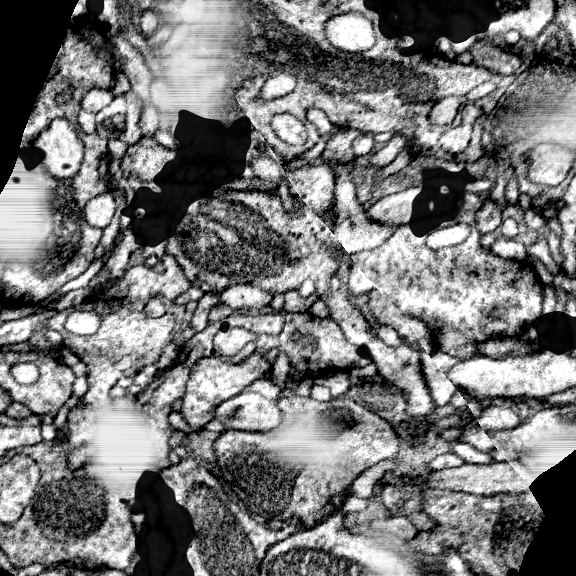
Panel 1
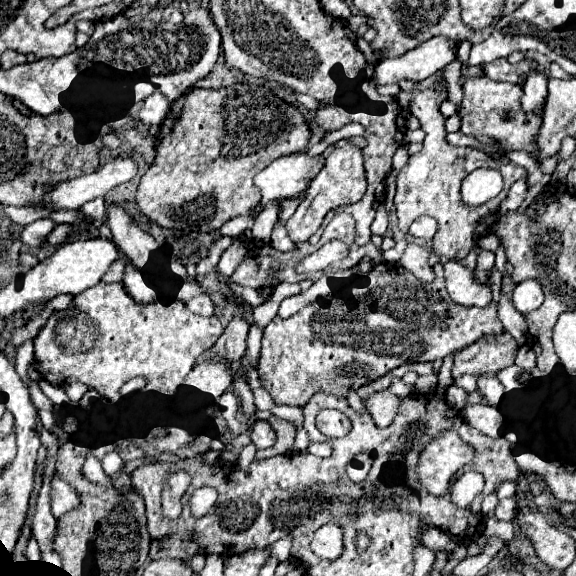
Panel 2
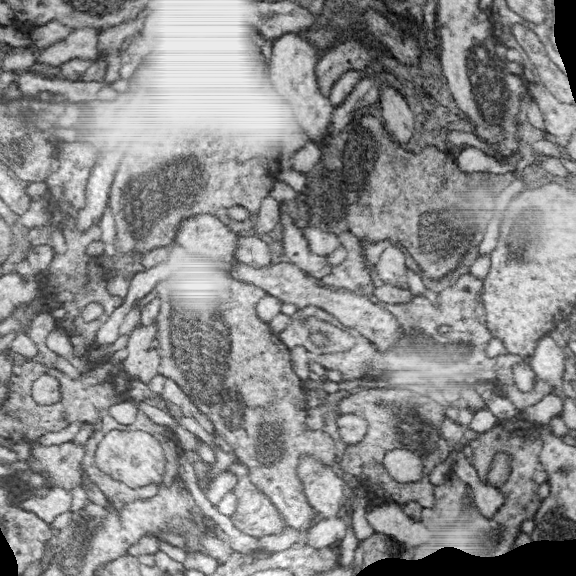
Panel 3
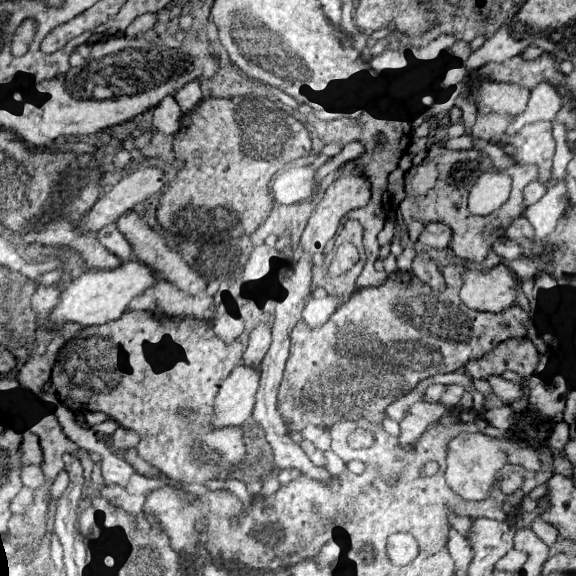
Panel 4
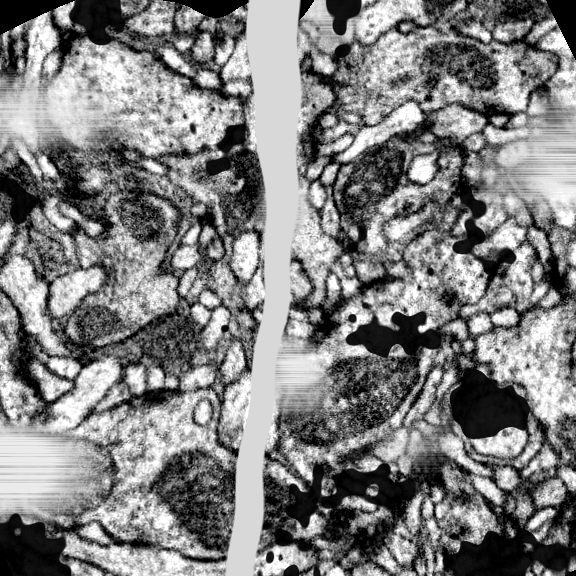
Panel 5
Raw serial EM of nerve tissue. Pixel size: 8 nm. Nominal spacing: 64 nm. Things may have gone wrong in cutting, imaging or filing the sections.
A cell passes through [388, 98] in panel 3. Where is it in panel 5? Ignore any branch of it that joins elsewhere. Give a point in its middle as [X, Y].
[67, 292]

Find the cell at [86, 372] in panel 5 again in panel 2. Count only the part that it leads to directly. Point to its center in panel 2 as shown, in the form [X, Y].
[77, 266]

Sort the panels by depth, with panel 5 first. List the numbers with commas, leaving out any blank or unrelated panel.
5, 3, 4, 2, 1

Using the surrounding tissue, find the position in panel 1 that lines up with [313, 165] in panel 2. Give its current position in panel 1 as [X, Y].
[232, 412]

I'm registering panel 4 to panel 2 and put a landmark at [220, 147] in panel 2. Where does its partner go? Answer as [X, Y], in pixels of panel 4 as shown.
[240, 152]

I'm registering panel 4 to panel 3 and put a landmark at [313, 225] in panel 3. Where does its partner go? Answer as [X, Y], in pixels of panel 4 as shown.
[247, 271]

